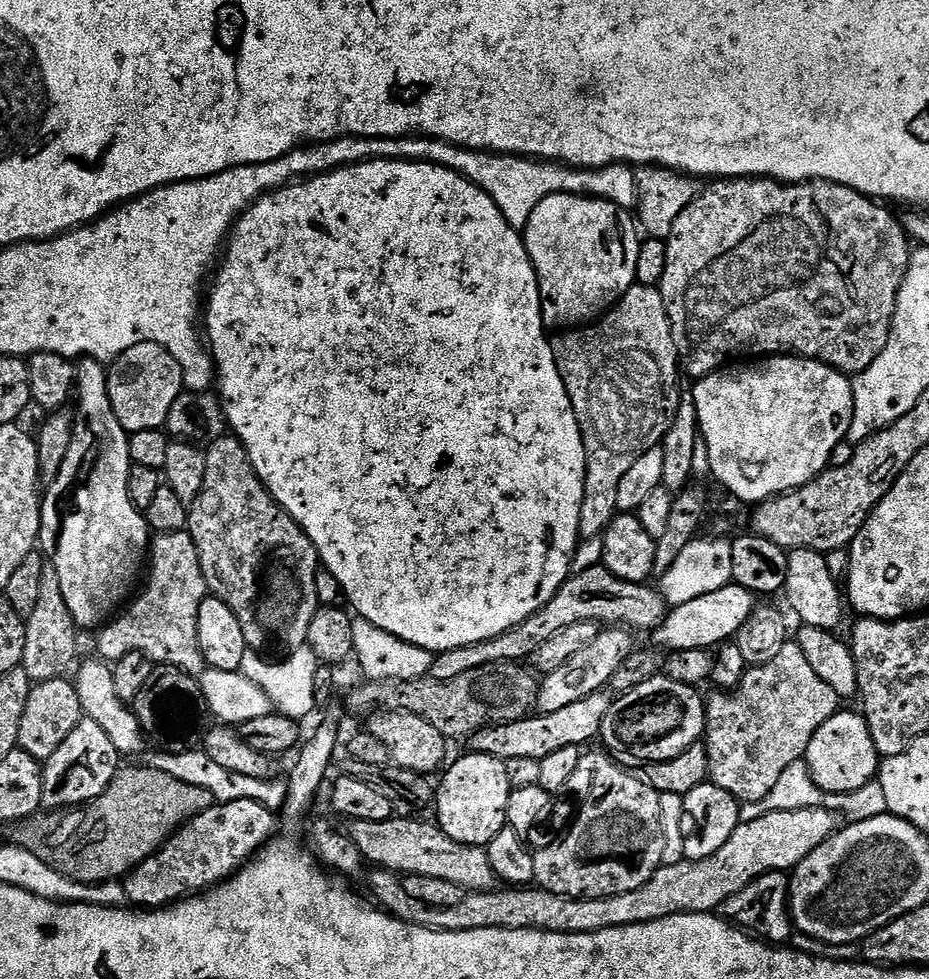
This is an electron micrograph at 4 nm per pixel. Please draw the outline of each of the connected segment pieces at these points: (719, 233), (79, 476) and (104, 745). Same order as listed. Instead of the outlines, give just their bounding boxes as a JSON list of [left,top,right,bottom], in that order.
[[658,178,910,378],[40,360,150,630],[41,719,120,810]]

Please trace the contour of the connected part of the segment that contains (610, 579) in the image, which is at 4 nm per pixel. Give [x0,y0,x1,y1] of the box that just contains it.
[431,566,666,679]

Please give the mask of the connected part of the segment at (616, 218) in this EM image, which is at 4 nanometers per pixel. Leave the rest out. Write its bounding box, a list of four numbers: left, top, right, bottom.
[522,192,641,330]

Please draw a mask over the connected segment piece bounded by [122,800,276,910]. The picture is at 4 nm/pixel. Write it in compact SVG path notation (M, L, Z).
M226 801L213 803L202 814L183 824L175 834L162 845L150 858L146 858L134 871L123 877L124 896L129 905L140 910L163 908L165 904L174 904L186 896L197 895L209 888L224 883L229 876L236 875L245 864L259 853L260 849L273 839L276 820L272 812L258 801Z

